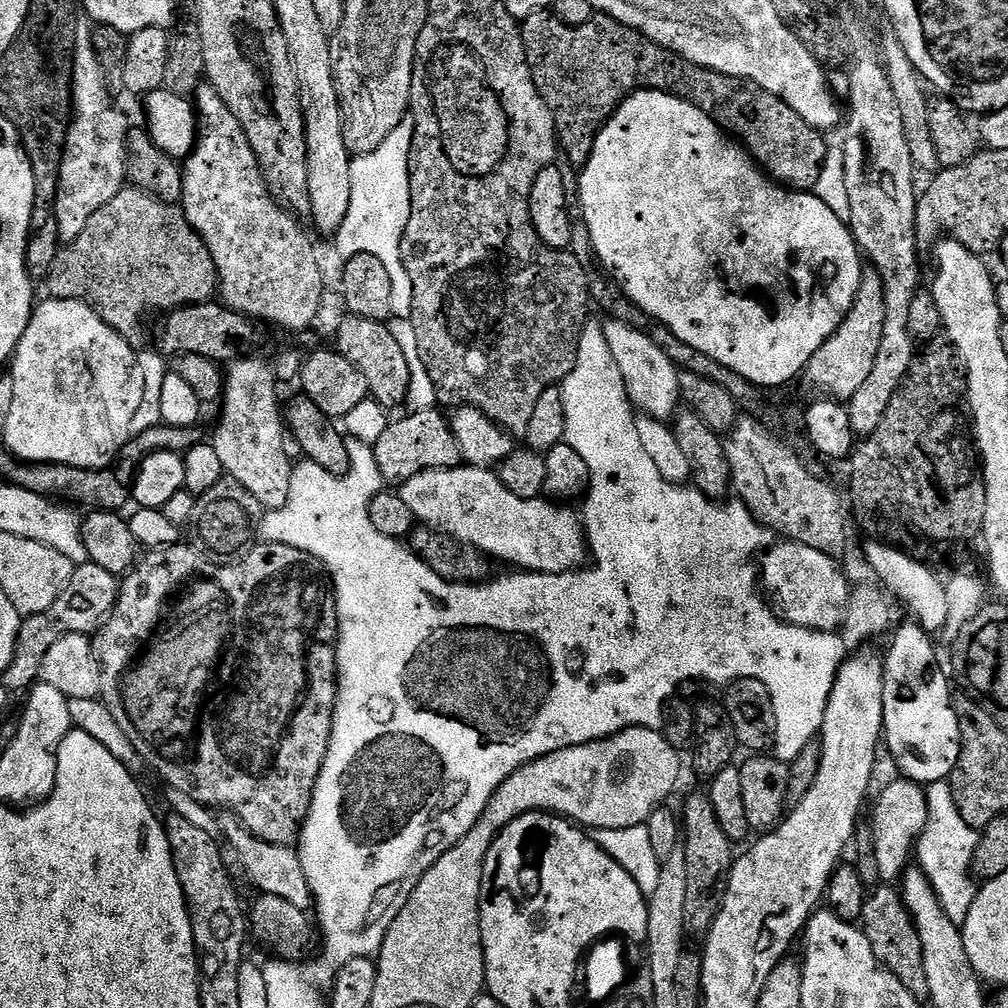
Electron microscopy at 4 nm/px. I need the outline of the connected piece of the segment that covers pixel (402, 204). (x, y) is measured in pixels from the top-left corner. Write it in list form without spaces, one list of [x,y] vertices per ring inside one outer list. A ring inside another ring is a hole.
[[[405,118],[401,124],[390,130],[390,138],[378,146],[370,154],[353,159],[350,170],[350,210],[346,210],[346,218],[335,234],[334,243],[347,258],[358,254],[374,254],[382,266],[386,266],[386,274],[390,274],[390,310],[397,320],[412,319],[412,283],[404,269],[400,247],[406,230],[406,222],[410,222],[410,166],[408,155],[412,145],[414,126],[411,119]]]

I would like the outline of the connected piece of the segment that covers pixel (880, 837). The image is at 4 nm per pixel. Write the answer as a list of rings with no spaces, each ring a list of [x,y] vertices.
[[[896,778],[893,784],[881,790],[876,800],[876,813],[872,816],[872,852],[876,855],[876,872],[884,879],[881,881],[896,882],[901,879],[906,864],[900,860],[913,855],[914,845],[920,839],[927,821],[928,797],[921,785]]]

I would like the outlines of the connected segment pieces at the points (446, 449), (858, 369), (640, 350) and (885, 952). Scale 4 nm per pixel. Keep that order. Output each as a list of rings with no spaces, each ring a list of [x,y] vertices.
[[[431,408],[421,412],[408,412],[401,420],[393,419],[383,431],[382,436],[372,448],[378,462],[381,481],[392,483],[392,486],[404,484],[410,478],[435,468],[461,467],[460,447],[454,438],[447,415]]]
[[[868,266],[861,271],[858,294],[850,306],[847,316],[830,334],[830,338],[810,358],[804,369],[803,379],[812,383],[812,388],[821,397],[847,402],[858,392],[859,387],[870,378],[874,358],[878,358],[878,346],[882,344],[882,330],[886,320],[884,287],[875,268]]]
[[[614,319],[607,323],[603,325],[604,344],[610,346],[612,360],[618,362],[624,391],[633,409],[655,420],[671,421],[681,403],[678,366],[642,330],[634,330],[629,324]]]
[[[880,886],[867,893],[864,905],[858,917],[859,927],[866,934],[870,946],[874,950],[874,958],[902,986],[906,988],[915,1000],[928,1000],[930,982],[926,982],[926,966],[922,962],[922,942],[912,922],[912,915],[906,910],[904,897],[892,886]]]

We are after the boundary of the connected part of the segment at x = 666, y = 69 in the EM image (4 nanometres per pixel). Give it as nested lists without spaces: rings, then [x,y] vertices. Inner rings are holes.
[[[555,11],[535,12],[522,21],[522,31],[532,77],[546,106],[550,106],[554,114],[559,151],[569,159],[573,168],[579,170],[584,167],[592,152],[592,141],[604,127],[604,121],[619,108],[623,100],[641,88],[667,92],[669,96],[677,96],[698,106],[702,114],[709,116],[727,135],[739,141],[744,151],[777,184],[797,192],[815,189],[829,145],[824,144],[820,137],[823,135],[817,129],[811,128],[801,116],[794,114],[794,110],[790,110],[782,98],[770,94],[770,90],[762,90],[762,86],[749,80],[698,66],[677,52],[654,43],[638,30],[603,14],[593,15],[590,22],[580,26],[570,26],[558,19]]]

